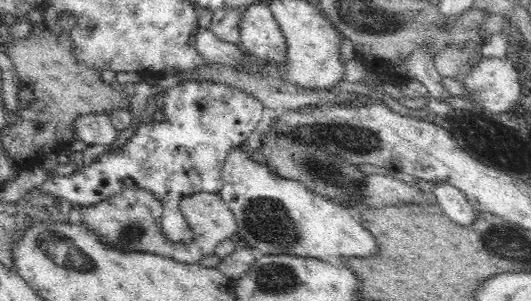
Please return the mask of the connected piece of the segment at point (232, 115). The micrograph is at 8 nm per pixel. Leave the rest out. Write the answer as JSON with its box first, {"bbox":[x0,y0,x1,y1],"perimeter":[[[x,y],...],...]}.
{"bbox":[36,81,263,243],"perimeter":[[[183,81],[177,86],[167,89],[160,98],[162,117],[155,117],[148,124],[140,124],[135,135],[126,141],[121,148],[111,148],[100,153],[96,162],[83,166],[68,176],[53,176],[46,179],[36,189],[57,197],[69,200],[74,207],[92,206],[108,196],[122,192],[126,188],[143,188],[151,192],[163,204],[163,234],[172,242],[189,243],[193,239],[190,226],[182,221],[179,213],[180,200],[184,196],[198,192],[218,193],[223,187],[222,172],[224,162],[232,148],[238,148],[248,140],[262,119],[263,103],[252,94],[229,86],[225,83],[214,81]]]}

